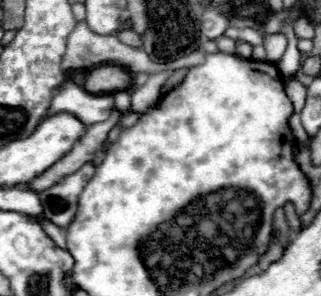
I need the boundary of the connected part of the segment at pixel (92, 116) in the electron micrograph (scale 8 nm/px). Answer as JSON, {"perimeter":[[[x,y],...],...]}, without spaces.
{"perimeter":[[[66,78],[52,94],[52,102],[48,108],[48,114],[60,114],[68,112],[76,116],[82,124],[96,124],[100,120],[106,120],[114,110],[114,98],[112,96],[92,96],[88,90],[84,90],[80,84],[76,84],[72,78]]]}

